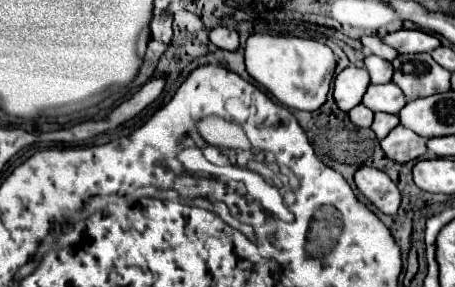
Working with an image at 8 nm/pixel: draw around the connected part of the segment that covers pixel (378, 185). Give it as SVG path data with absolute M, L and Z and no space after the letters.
M360 167L354 173L354 183L358 191L376 205L386 215L396 215L400 207L400 191L396 183L382 171L374 167Z

